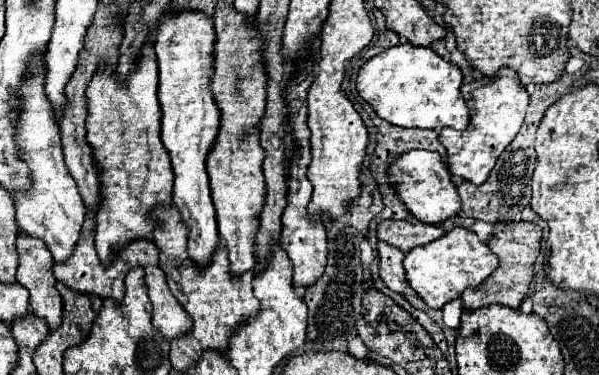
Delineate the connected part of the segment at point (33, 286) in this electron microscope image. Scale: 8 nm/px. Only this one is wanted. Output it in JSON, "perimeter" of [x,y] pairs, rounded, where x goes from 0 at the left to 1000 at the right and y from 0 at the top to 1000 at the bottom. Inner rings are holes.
{"perimeter":[[[37,613],[30,624],[27,661],[30,661],[30,677],[33,677],[33,709],[30,709],[27,747],[40,768],[47,768],[53,832],[77,848],[80,875],[97,875],[97,864],[104,859],[104,795],[100,795],[100,784],[90,763],[93,741],[90,741],[90,725],[87,725],[87,677],[83,677],[83,667],[77,661],[77,651],[70,651],[70,640],[53,635],[50,624],[43,624]]]}

